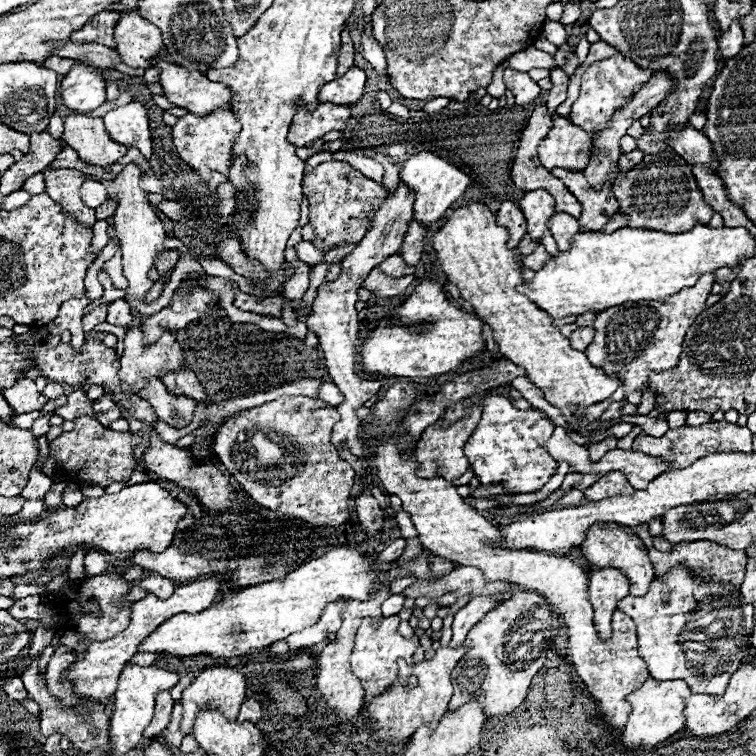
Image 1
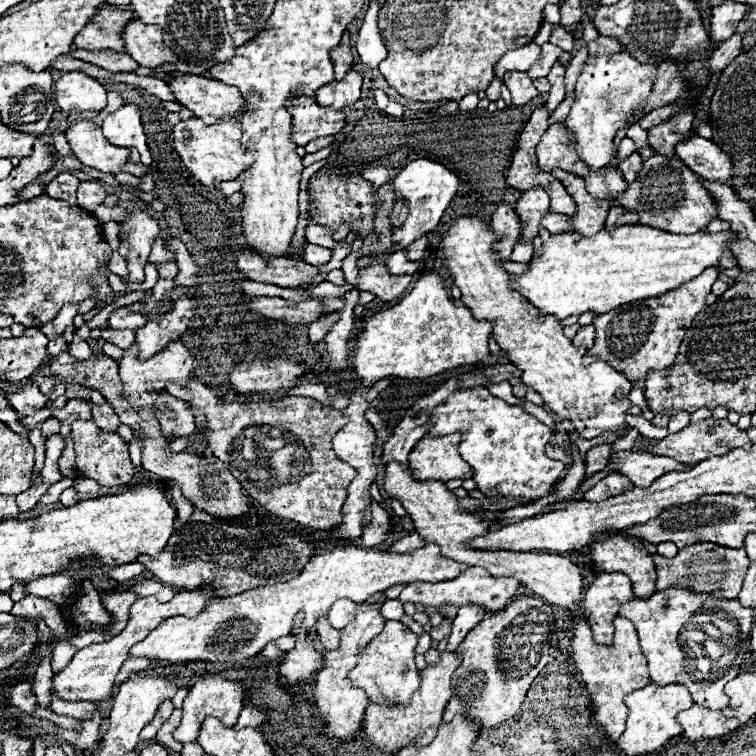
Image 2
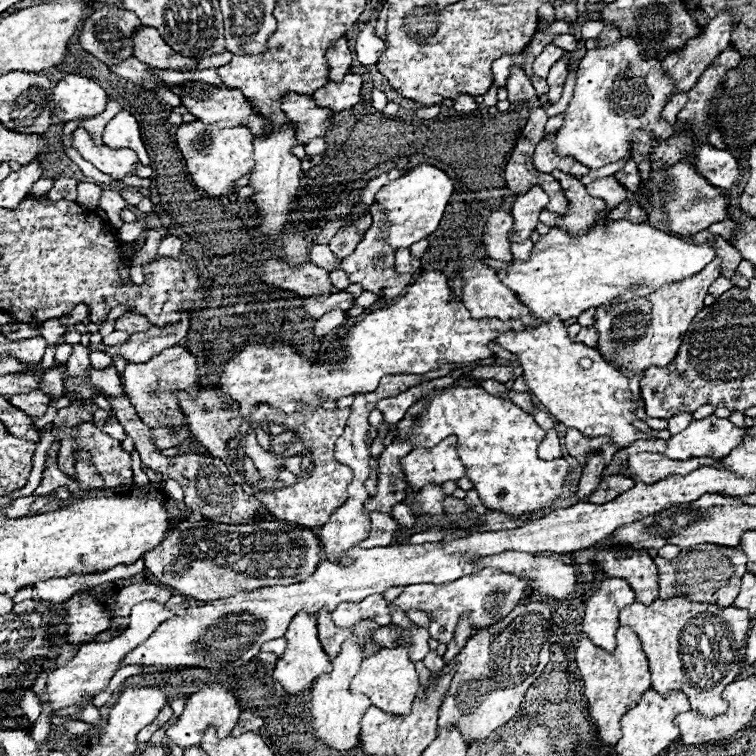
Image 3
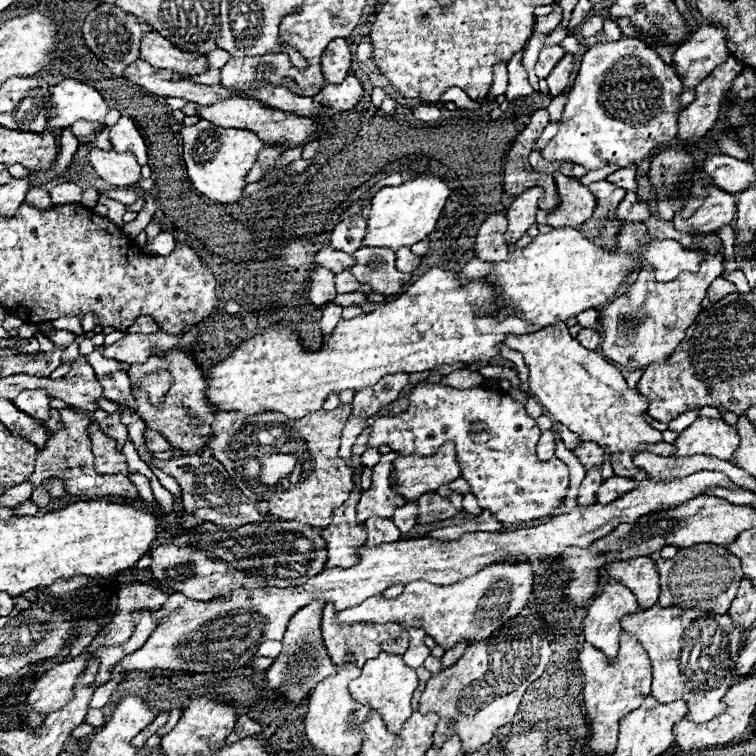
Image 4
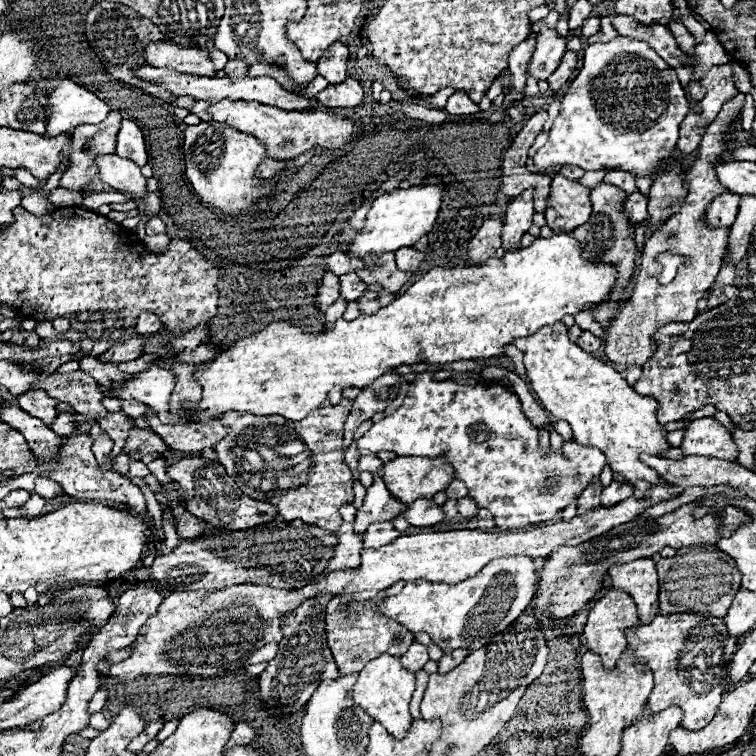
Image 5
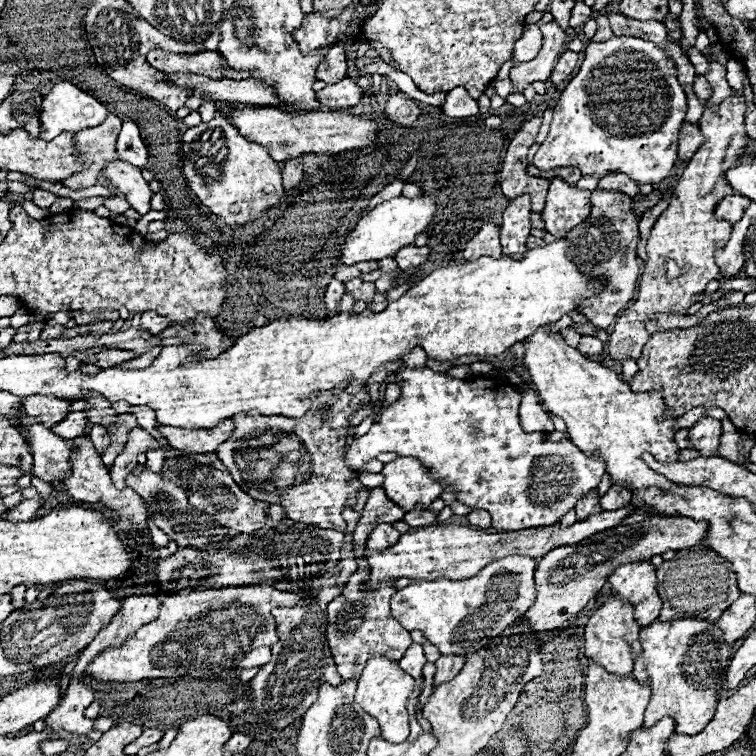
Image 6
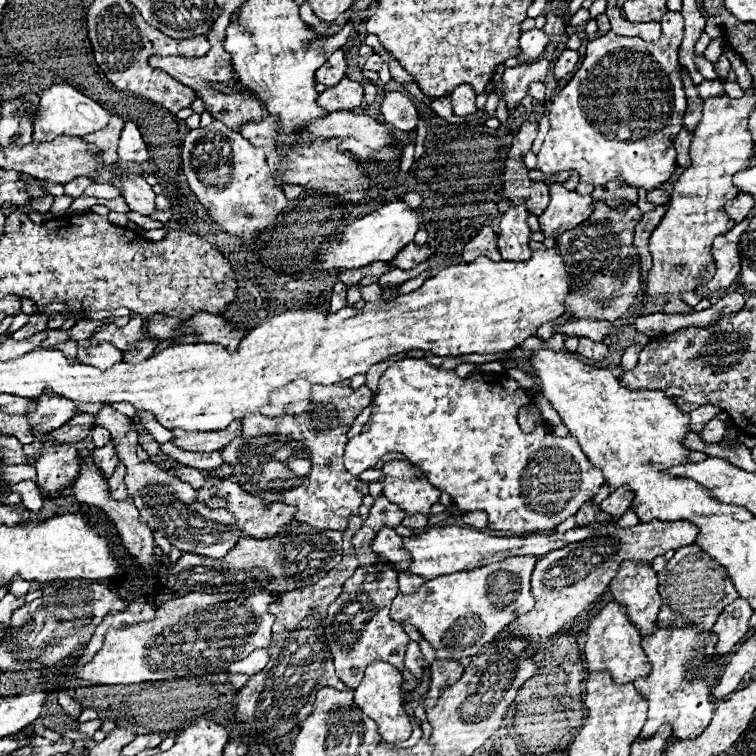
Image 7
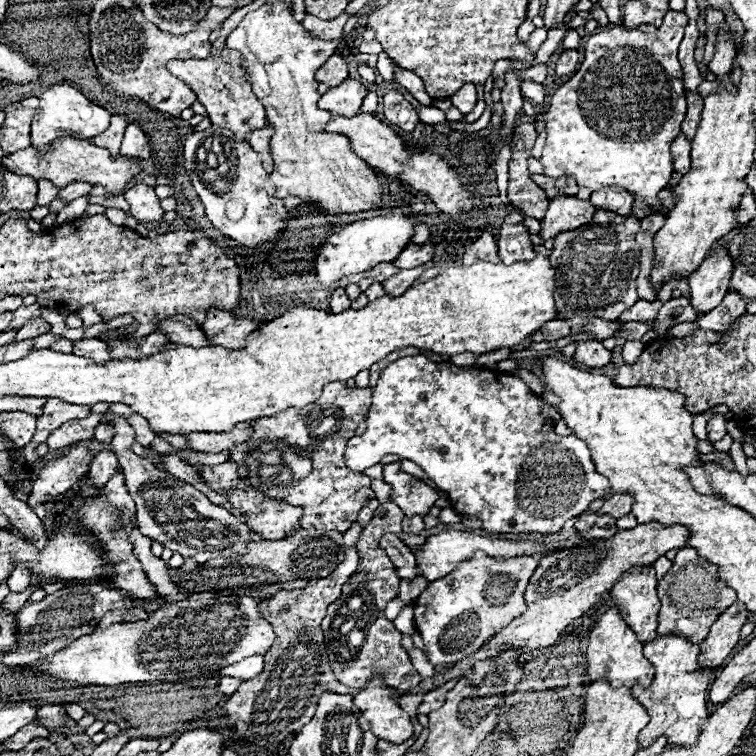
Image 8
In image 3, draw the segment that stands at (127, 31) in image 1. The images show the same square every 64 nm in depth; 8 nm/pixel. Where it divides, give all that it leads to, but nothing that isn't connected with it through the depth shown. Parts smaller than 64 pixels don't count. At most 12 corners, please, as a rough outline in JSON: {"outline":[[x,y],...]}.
{"outline":[[136,28],[134,56],[160,70],[186,70],[198,60],[176,54],[158,28]]}

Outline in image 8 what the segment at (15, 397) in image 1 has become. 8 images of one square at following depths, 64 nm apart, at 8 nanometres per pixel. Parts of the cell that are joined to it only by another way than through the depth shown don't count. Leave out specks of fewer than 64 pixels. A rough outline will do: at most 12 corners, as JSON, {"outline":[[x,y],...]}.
{"outline":[[46,398],[36,416],[34,442],[46,442],[50,432],[68,420],[86,418],[88,406]]}

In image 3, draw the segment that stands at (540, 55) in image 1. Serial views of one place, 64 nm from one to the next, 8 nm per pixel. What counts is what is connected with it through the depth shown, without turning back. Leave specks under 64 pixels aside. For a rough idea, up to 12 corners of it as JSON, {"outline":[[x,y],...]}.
{"outline":[[526,50],[504,54],[492,64],[494,84],[502,88],[512,66],[524,68]]}

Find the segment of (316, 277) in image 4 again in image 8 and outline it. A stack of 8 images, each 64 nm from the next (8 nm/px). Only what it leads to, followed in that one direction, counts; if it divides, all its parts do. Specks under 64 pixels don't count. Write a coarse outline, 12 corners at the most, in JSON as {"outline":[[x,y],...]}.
{"outline":[[338,286],[330,300],[330,312],[350,308],[352,300],[346,290]]}

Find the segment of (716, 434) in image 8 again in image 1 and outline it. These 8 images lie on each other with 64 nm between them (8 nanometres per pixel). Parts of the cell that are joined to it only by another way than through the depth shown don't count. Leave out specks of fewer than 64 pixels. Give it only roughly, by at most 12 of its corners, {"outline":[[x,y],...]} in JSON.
{"outline":[[708,422],[654,438],[640,432],[638,452],[686,468],[710,452],[752,452],[746,426]]}

